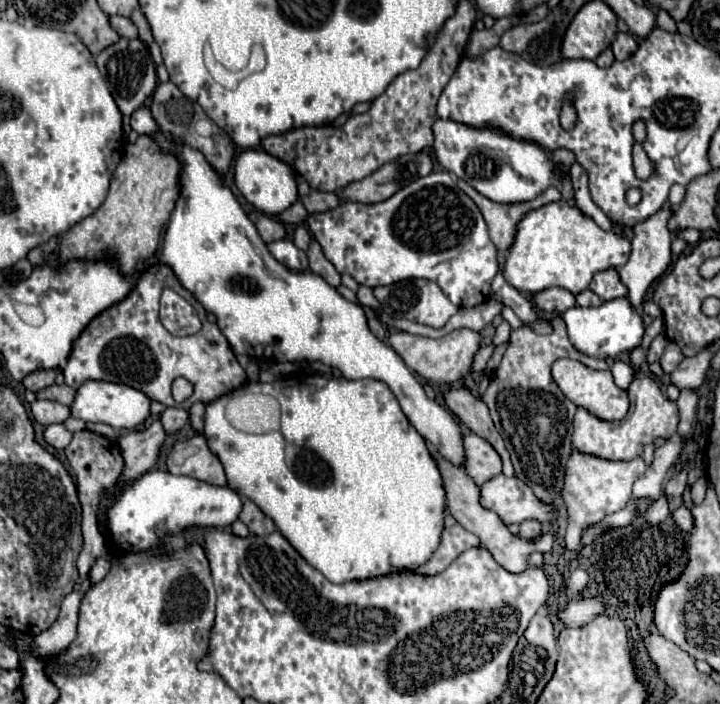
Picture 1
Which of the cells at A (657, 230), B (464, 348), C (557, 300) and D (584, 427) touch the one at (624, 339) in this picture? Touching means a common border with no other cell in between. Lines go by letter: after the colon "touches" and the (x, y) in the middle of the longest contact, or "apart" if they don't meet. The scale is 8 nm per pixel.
A: touches (632, 305)
B: apart
C: touches (567, 308)
D: touches (639, 342)

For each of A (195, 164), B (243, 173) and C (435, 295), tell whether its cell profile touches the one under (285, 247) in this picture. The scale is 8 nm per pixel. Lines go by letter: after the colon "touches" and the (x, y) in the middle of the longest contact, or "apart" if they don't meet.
A: touches (281, 262)
B: apart
C: apart

